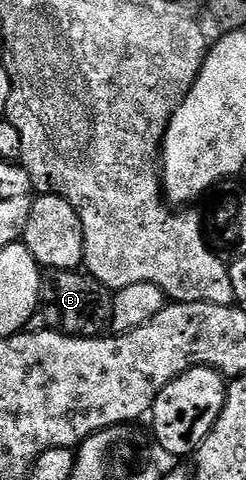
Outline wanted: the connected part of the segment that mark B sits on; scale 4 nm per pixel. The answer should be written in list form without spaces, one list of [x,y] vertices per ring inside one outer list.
[[[47,270],[43,279],[41,311],[49,327],[74,338],[98,338],[110,327],[113,294],[93,275],[77,270]]]

